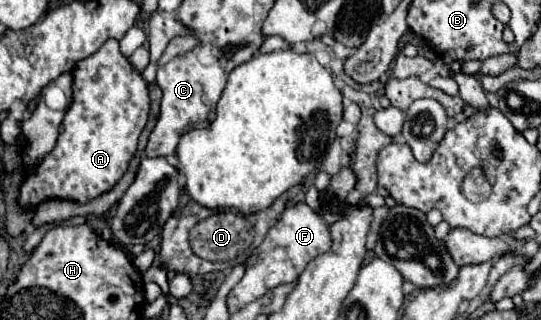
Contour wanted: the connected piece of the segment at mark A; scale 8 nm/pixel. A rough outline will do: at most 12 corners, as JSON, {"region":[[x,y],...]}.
{"region":[[107,40],[73,68],[55,148],[19,186],[23,212],[85,204],[125,174],[147,82]]}

